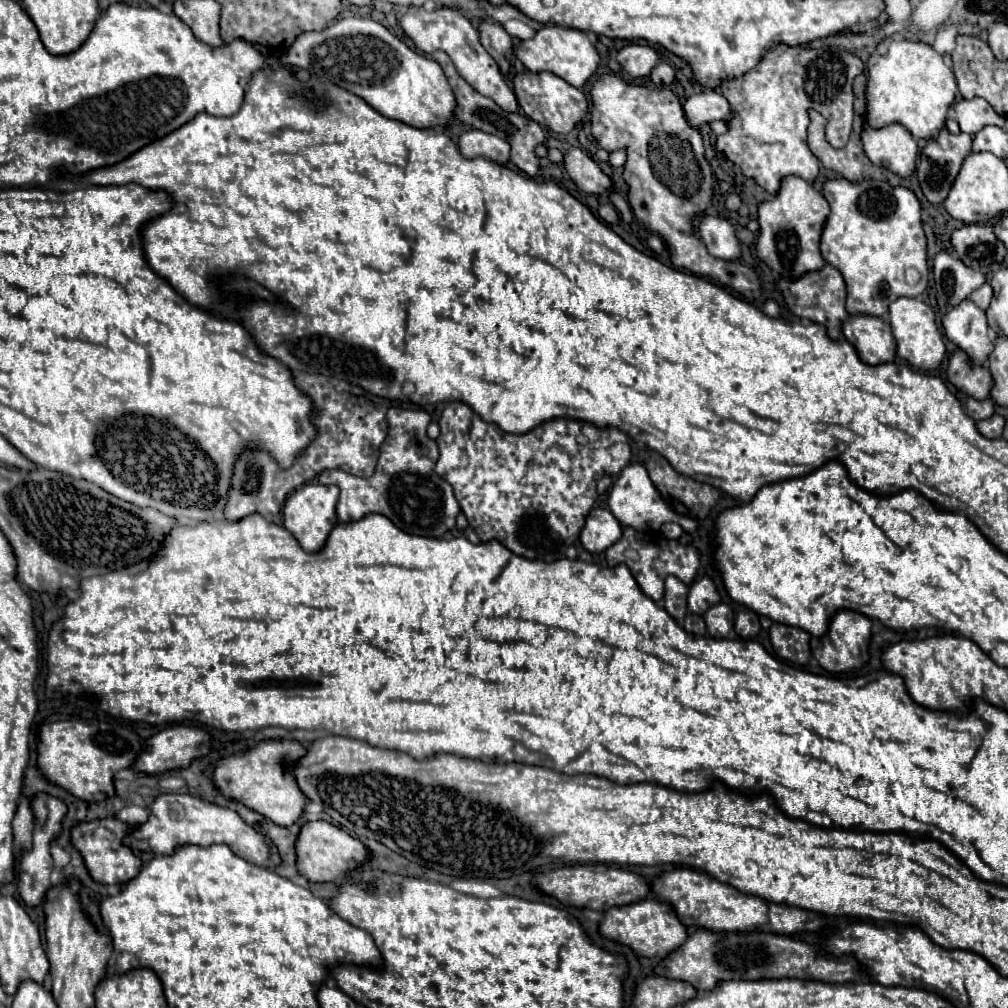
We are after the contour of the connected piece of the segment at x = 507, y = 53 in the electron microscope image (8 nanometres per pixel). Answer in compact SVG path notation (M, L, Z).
M480 21L478 33L480 33L480 43L494 57L502 75L510 79L510 59L514 51L512 37L504 31L500 23L492 23L492 21Z

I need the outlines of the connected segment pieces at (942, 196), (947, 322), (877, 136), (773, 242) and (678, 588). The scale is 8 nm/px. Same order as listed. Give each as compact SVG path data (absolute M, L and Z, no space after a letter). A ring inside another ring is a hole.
M944 129L944 131L940 131L940 135L936 139L928 141L928 145L924 147L924 151L920 155L916 175L918 175L918 183L920 183L920 189L922 189L924 197L932 205L942 205L946 201L946 197L950 193L950 187L954 185L962 163L970 153L972 153L972 137L968 133L952 135L948 129Z
M964 299L960 305L950 309L942 317L946 337L966 351L974 363L984 363L988 351L992 351L992 337L988 333L986 313L976 307L970 299Z
M866 125L862 131L862 143L868 159L874 165L888 169L902 179L912 175L918 157L918 145L912 135L904 131L904 127L892 125L880 131L872 131Z
M786 177L778 191L778 197L764 201L758 207L758 223L760 235L756 243L758 257L782 279L796 281L804 273L820 271L824 267L824 259L818 253L820 235L830 215L830 205L822 193L818 193L812 185L804 183L800 177Z
M668 577L666 579L666 595L664 595L664 609L678 621L682 623L686 613L688 613L688 605L686 605L686 595L688 595L688 587L676 579L676 577Z

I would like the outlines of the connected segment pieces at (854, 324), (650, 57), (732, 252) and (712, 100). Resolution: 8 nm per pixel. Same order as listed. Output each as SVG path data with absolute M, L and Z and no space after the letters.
M854 315L844 323L842 333L866 365L892 363L896 359L896 341L892 337L892 329L880 317Z
M626 45L618 51L618 63L630 77L646 77L658 61L658 55L648 45Z
M704 217L700 223L700 237L712 257L734 261L740 257L740 241L734 227L720 217Z
M702 91L686 99L684 113L694 127L700 127L702 123L712 123L716 119L720 121L732 119L730 103L722 93L716 93L716 91Z

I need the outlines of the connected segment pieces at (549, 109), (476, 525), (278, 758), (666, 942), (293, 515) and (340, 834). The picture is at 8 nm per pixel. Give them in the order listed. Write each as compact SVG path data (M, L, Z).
M524 73L524 75L516 75L514 77L514 93L516 99L522 107L522 111L536 123L540 123L542 127L548 127L556 133L570 133L578 123L584 121L586 113L588 113L588 101L586 95L572 87L570 83L566 83L564 79L556 77L554 73Z
M450 403L438 421L440 437L436 439L440 459L436 475L452 485L470 527L482 543L496 539L514 555L530 561L554 563L566 557L566 549L574 545L584 527L586 515L596 503L596 483L600 477L616 477L630 461L628 437L618 429L596 429L576 419L552 419L524 435L502 431L494 423L482 421L468 405Z
M262 741L254 749L242 755L230 755L216 763L214 783L230 799L244 803L260 815L272 819L276 825L290 827L300 819L308 803L300 791L296 777L286 763L298 763L306 755L306 747L300 741Z
M644 899L632 905L608 909L604 921L600 923L600 933L612 941L632 947L642 957L666 957L688 937L686 927L680 923L672 905L656 899Z
M306 483L298 487L292 495L288 495L284 503L284 527L296 537L300 547L306 553L318 553L330 531L336 527L336 503L338 503L338 487L336 485L318 485L318 483Z
M312 821L306 823L298 835L296 841L296 853L298 853L298 871L300 875L304 875L310 881L318 881L318 883L334 883L340 875L358 869L360 865L364 865L370 859L370 851L368 847L348 835L344 829L328 823L328 821Z

